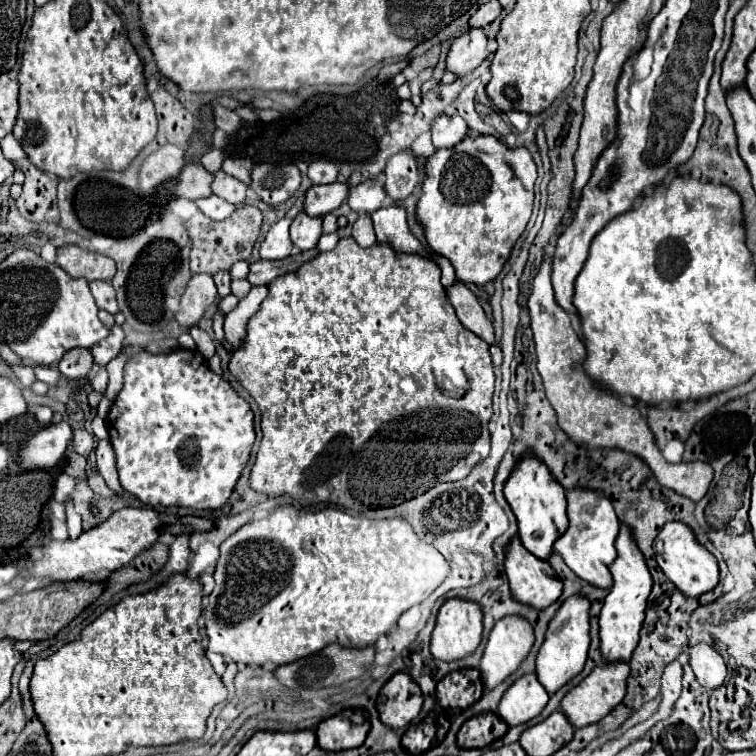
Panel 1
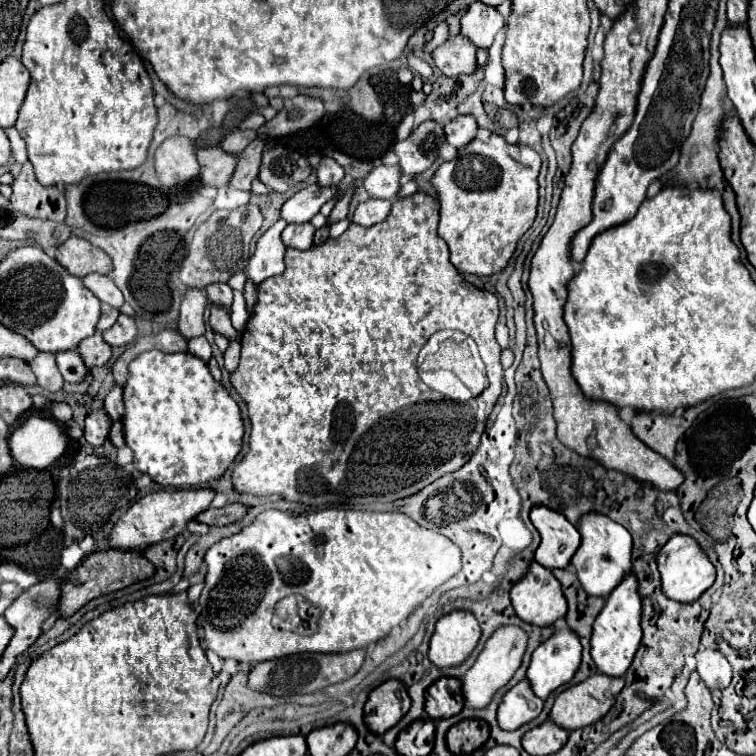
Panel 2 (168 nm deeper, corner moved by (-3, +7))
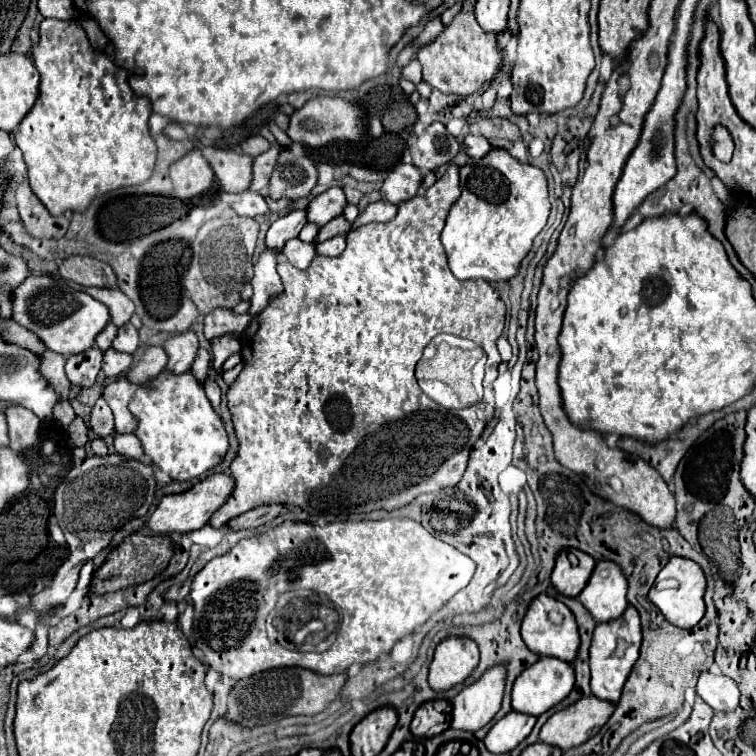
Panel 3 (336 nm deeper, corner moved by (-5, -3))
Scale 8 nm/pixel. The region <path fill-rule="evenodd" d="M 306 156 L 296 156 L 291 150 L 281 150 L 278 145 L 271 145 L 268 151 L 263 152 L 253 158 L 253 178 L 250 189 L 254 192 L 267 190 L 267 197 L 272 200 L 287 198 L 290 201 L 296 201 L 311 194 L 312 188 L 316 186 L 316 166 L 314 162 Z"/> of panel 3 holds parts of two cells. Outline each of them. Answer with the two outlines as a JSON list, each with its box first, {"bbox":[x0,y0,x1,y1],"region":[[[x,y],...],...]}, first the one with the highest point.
[{"bbox":[250,145,281,192],"region":[[[271,145],[268,151],[253,158],[253,178],[250,189],[254,192],[268,190],[269,181],[277,163],[281,148]]]},{"bbox":[267,149,318,201],"region":[[[290,149],[281,150],[269,181],[267,197],[290,201],[308,197],[318,178],[316,166],[309,155],[296,156]]]}]

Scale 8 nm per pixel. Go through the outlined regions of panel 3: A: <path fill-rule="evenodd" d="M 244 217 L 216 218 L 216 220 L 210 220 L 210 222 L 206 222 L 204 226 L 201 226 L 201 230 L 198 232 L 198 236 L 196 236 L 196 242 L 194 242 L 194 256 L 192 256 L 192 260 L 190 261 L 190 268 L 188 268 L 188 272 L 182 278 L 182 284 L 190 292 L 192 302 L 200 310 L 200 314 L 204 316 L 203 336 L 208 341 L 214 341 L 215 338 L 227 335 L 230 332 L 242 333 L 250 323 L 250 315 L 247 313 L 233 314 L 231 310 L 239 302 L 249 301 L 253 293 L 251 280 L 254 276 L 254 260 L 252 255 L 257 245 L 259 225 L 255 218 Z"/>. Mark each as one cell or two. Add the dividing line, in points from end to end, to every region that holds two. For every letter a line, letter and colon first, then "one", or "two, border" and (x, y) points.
A: two, border (230, 309), (219, 307), (204, 317)

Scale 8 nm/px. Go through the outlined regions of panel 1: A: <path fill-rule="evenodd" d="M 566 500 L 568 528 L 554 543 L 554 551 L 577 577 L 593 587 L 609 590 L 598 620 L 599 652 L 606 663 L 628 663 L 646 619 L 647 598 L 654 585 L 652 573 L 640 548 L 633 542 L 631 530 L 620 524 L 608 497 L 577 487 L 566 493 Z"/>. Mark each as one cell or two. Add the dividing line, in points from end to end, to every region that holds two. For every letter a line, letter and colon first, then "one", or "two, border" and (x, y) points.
A: two, border (620, 524), (614, 544), (617, 553), (609, 565), (612, 584), (608, 589)

